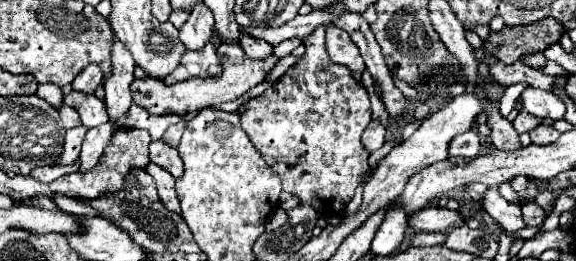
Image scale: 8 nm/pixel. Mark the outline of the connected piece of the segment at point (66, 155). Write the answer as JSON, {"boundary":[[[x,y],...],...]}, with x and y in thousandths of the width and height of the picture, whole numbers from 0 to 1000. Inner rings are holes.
{"boundary":[[[134,483],[127,498],[116,498],[113,513],[113,552],[109,552],[109,598],[102,598],[99,636],[116,636],[137,613],[137,582],[141,582],[141,544],[148,521],[151,490],[148,483]]]}

